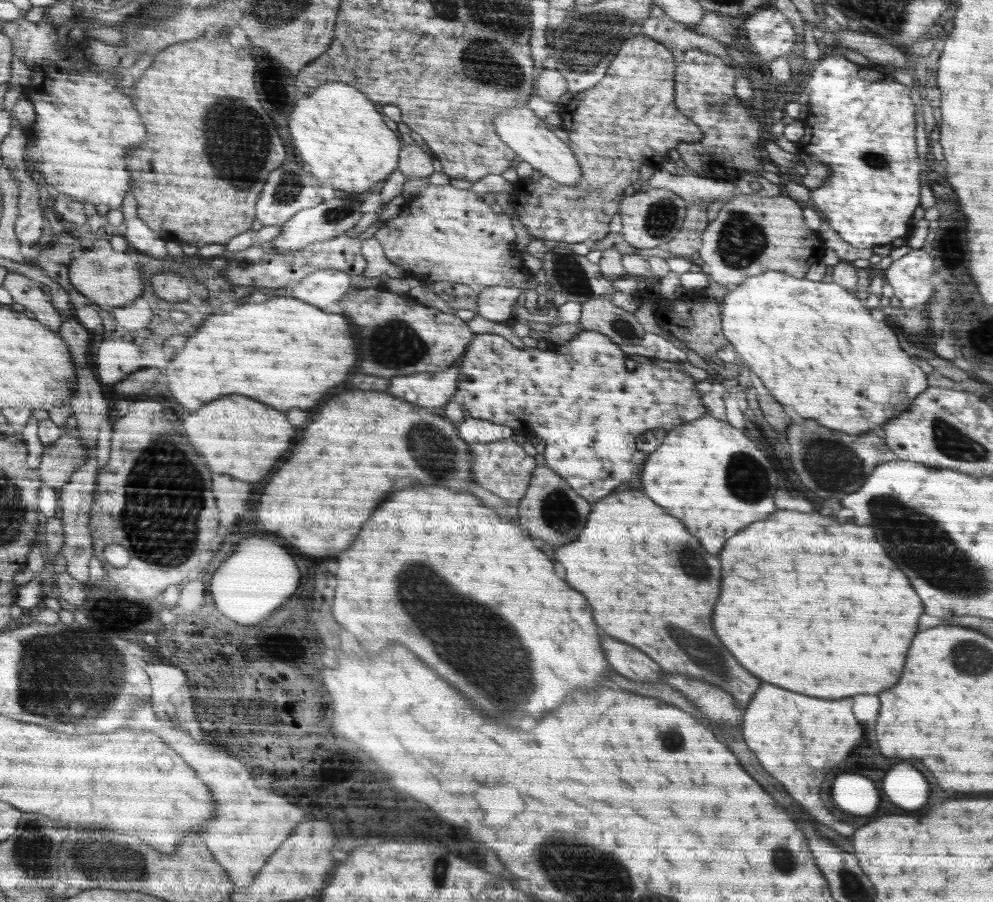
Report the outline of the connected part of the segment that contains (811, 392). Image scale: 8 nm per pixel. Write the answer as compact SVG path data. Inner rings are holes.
M768 271L731 288L734 290L721 302L724 337L735 346L749 370L764 382L774 400L792 406L802 418L820 420L826 428L848 434L864 434L906 412L913 400L927 390L926 374L898 346L896 334L885 322L876 322L870 310L842 285Z

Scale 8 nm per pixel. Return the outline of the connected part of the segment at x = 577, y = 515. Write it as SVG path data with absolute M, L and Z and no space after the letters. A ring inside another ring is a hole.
M542 465L534 469L527 492L516 506L520 508L522 527L528 528L530 536L540 538L552 546L564 546L564 544L574 542L584 530L584 524L590 514L590 504L592 504L586 500L576 493L568 481L559 476L559 473Z

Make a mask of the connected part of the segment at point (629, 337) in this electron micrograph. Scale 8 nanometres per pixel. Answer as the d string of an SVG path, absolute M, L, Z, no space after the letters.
M607 296L581 303L581 317L578 321L583 330L603 333L618 345L638 346L646 334L633 313L620 308Z

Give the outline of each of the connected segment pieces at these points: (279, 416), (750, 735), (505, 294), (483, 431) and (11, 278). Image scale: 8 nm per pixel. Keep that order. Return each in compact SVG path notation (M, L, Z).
M228 396L224 400L216 400L186 418L184 426L198 452L210 458L214 472L232 474L246 482L266 478L276 466L276 460L288 454L296 438L296 430L284 412L278 412L248 396Z
M764 684L764 688L757 691L756 700L753 699L746 707L744 716L742 716L740 731L744 736L744 742L756 754L762 768L766 772L770 772L796 802L800 802L806 810L810 810L810 814L816 820L830 826L838 834L842 834L842 836L852 836L854 834L854 828L850 824L846 824L842 820L836 820L834 814L830 814L830 812L824 812L826 806L820 798L820 784L822 784L826 772L830 772L838 762L842 762L848 756L848 752L862 738L862 728L852 714L852 700L850 698L830 702L830 700L818 700L818 698L812 698L812 696L790 692L790 690L778 688L774 684Z
M489 286L477 295L476 314L502 323L513 321L512 308L523 290L519 287Z
M466 417L462 422L452 422L460 438L465 443L494 442L514 435L514 429L504 424L494 424L489 420Z
M9 273L3 284L15 298L15 302L22 304L36 314L36 318L48 325L54 332L61 332L62 314L54 306L50 294L36 286L29 276L19 273Z

